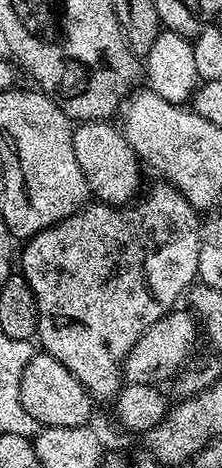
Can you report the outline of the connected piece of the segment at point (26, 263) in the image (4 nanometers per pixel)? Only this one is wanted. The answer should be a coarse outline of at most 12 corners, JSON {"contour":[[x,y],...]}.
{"contour":[[171,184],[91,203],[17,257],[37,341],[96,402],[158,322],[143,281],[199,271]]}

